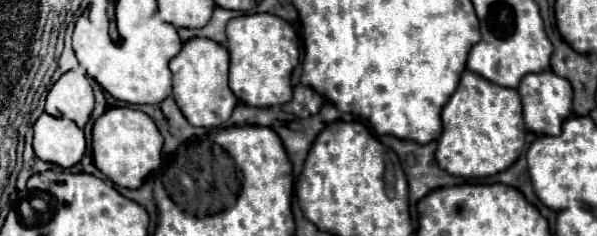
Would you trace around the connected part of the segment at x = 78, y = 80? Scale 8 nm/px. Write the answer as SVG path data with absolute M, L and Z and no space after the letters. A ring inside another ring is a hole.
M82 68L62 74L46 96L46 112L50 116L70 118L80 128L84 128L84 124L88 122L92 108L94 94Z

